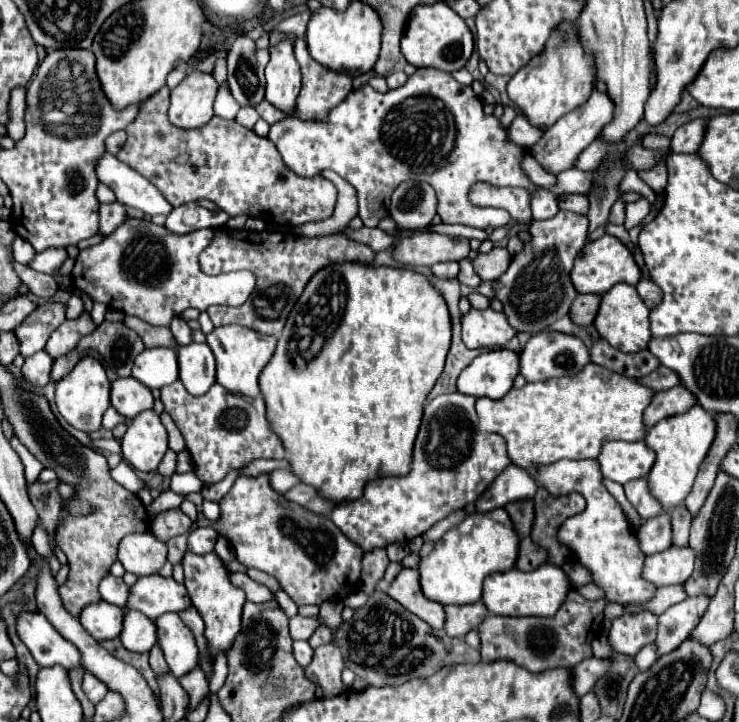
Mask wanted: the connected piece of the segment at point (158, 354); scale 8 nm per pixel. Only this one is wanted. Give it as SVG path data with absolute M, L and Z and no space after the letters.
M167 347L145 349L133 365L133 377L149 389L161 389L177 379L177 351Z

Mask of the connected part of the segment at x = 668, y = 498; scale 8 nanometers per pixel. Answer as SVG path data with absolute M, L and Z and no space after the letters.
M693 405L685 413L667 417L649 429L645 443L657 453L657 459L647 475L647 481L651 493L661 501L665 511L673 511L677 505L681 505L683 497L687 497L687 493L691 491L697 469L715 439L715 429L715 415L707 413L699 405Z

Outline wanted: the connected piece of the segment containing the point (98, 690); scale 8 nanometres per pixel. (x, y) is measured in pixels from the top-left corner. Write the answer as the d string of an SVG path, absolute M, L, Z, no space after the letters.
M85 673L85 675L83 675L81 687L83 687L83 693L87 695L87 699L89 699L91 703L99 703L99 701L107 695L107 687L105 687L99 679L95 679L91 673Z

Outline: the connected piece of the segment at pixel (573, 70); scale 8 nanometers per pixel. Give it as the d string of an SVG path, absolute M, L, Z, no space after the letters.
M563 23L553 35L551 41L547 43L547 49L539 55L533 57L523 69L519 69L519 73L515 73L507 85L507 95L509 99L523 111L523 115L527 117L527 121L537 127L537 129L547 129L551 125L557 123L557 119L561 119L563 115L575 111L579 105L587 103L587 97L593 91L593 81L595 75L591 73L591 57L587 57L587 53L583 53L581 45L579 45L579 33L577 27Z

